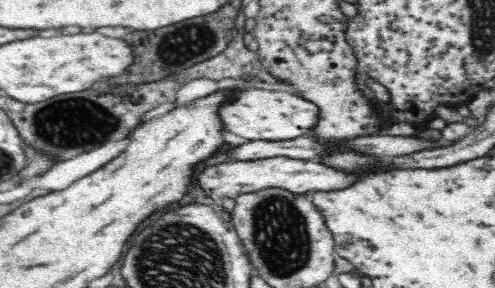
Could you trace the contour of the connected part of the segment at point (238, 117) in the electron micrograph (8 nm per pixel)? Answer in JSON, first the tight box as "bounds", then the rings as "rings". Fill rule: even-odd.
{"bounds":[219,86,319,140],"rings":[[[243,86],[237,96],[239,98],[235,98],[235,102],[229,102],[223,110],[219,110],[219,116],[229,132],[247,140],[293,140],[309,134],[319,122],[319,106],[297,94]]]}

